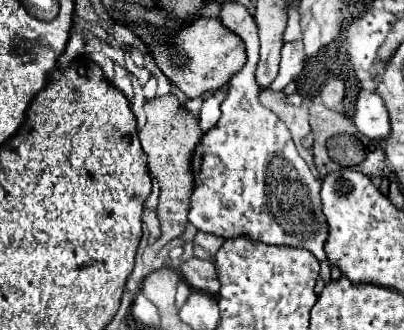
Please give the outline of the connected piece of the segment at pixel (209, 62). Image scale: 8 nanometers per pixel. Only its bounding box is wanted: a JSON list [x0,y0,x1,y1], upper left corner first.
[135,17,245,99]

